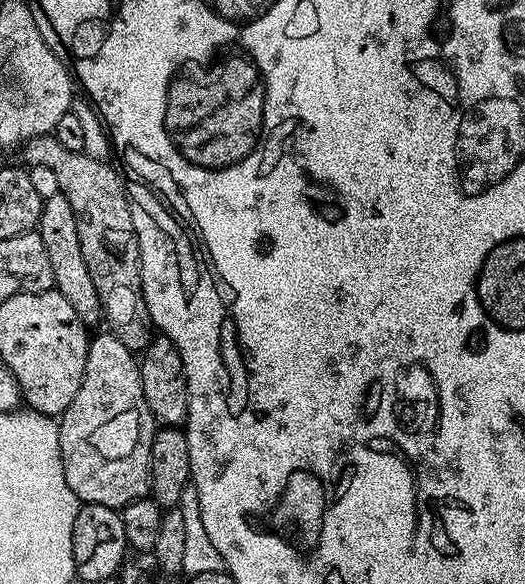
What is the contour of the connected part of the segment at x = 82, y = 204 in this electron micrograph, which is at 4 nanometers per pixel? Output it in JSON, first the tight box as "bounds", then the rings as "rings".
{"bounds":[25,135,142,290],"rings":[[[53,135],[34,137],[25,144],[25,149],[25,164],[30,167],[43,164],[52,168],[59,183],[59,192],[64,195],[64,199],[68,199],[68,203],[72,203],[72,211],[79,223],[80,251],[87,255],[84,264],[91,270],[96,265],[99,290],[112,288],[122,269],[141,270],[142,260],[138,236],[132,223],[130,198],[126,196],[126,187],[119,170],[115,166],[114,170],[110,161],[92,159],[84,152],[77,153],[68,151],[68,147],[60,147]]]}

